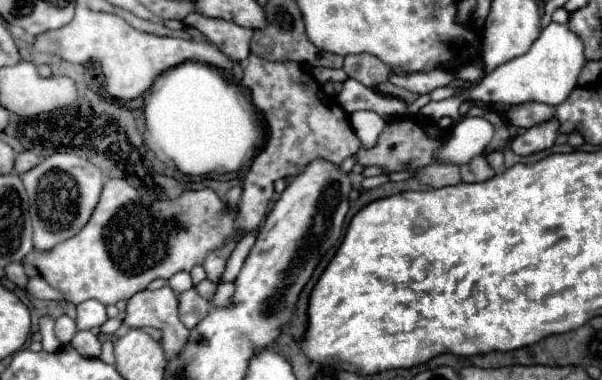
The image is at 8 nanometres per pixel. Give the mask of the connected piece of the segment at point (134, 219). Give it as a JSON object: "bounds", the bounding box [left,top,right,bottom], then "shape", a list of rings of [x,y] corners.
{"bounds":[22,180,240,304],"shape":[[[108,180],[102,188],[100,200],[88,220],[88,224],[72,238],[56,244],[50,250],[32,250],[22,262],[38,268],[42,278],[52,286],[64,292],[64,298],[72,304],[80,304],[84,300],[98,300],[102,304],[116,304],[118,300],[128,300],[136,292],[144,290],[152,280],[164,278],[168,280],[176,272],[190,272],[192,266],[202,264],[204,258],[226,244],[226,240],[236,238],[240,234],[234,226],[236,210],[228,208],[222,198],[214,194],[214,190],[186,190],[174,200],[152,200],[148,194],[140,194],[126,180]]]}

